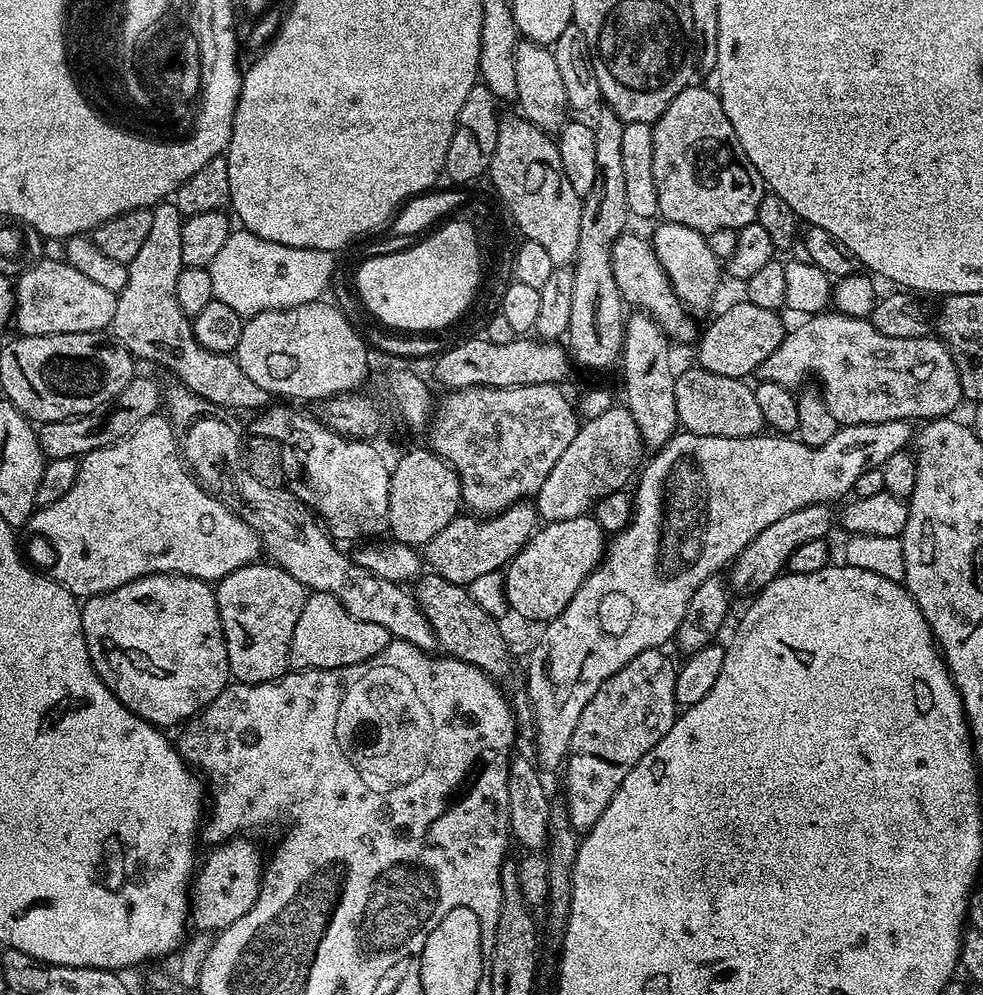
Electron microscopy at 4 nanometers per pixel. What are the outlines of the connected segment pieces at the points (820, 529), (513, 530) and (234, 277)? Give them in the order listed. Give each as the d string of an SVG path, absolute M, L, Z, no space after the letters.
M808 504L804 508L794 510L794 514L786 514L786 518L778 518L778 522L770 522L770 526L752 539L732 561L732 573L727 573L726 576L731 591L755 594L777 579L785 571L790 554L795 548L802 546L802 542L822 540L829 535L827 532L832 528L832 520L834 524L832 510L832 504Z
M532 502L510 506L499 516L481 518L475 514L463 515L453 515L452 519L442 526L442 530L438 530L438 534L434 534L434 538L430 538L430 542L422 548L423 563L433 573L448 582L463 586L472 586L475 580L507 568L538 527L536 505Z
M233 230L207 269L213 297L247 318L321 299L324 291L329 291L332 276L338 271L336 258L326 250L282 246L278 242L266 242L266 238L258 238L253 232Z

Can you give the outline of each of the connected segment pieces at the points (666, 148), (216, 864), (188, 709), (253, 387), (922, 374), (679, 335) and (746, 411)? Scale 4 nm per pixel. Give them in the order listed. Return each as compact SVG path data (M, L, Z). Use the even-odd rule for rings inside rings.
M689 86L663 108L664 113L652 124L659 215L669 224L690 226L690 230L705 234L722 227L739 230L756 223L766 185L746 158L719 95L713 89Z
M233 838L215 845L197 867L190 889L190 920L204 932L219 934L254 906L264 878L264 864L252 840Z
M179 572L143 576L137 580L126 582L122 586L118 586L113 592L107 592L101 596L87 597L83 601L80 617L82 618L82 630L86 638L86 646L90 654L90 662L94 666L98 678L102 678L102 682L115 694L118 702L122 702L122 706L126 706L126 710L130 710L138 718L157 725L161 729L168 730L171 724L180 726L191 720L207 704L214 702L214 698L218 698L218 694L222 694L222 690L228 687L230 683L228 655L226 654L224 631L222 630L220 611L218 610L218 602L216 601L216 589L207 580L181 576Z
M161 202L152 208L150 235L142 245L142 250L138 250L138 254L134 254L134 258L127 264L126 286L122 286L116 298L111 335L126 351L132 353L137 361L149 360L152 364L161 364L162 367L169 368L180 379L177 381L183 387L190 389L195 396L201 396L206 402L217 404L218 407L227 410L267 409L274 400L272 393L262 390L258 382L250 382L250 378L242 374L242 366L238 366L238 362L231 355L211 352L206 350L206 346L198 346L198 338L194 338L191 319L184 313L182 306L178 306L178 294L174 294L174 286L178 286L178 274L185 268L182 262L183 225L184 216L175 202Z
M825 310L817 312L814 316L801 319L801 324L796 329L785 331L784 340L778 346L778 350L774 350L774 354L769 354L766 362L762 362L758 369L758 376L760 380L766 382L778 382L782 386L796 390L805 383L804 379L808 375L817 376L818 387L824 393L824 401L826 406L830 406L830 414L834 414L837 425L843 426L845 424L869 424L870 422L894 422L895 420L907 420L909 422L927 422L929 420L939 420L941 418L948 418L953 415L952 412L959 406L960 400L965 399L964 391L960 385L958 378L958 366L954 366L954 358L950 354L947 344L943 340L937 338L935 335L929 334L927 336L919 336L918 338L890 338L886 334L882 334L873 326L871 319L862 316L844 316L842 313L835 310Z
M625 231L612 246L610 266L614 268L614 282L618 282L620 297L624 299L625 305L652 316L654 322L658 322L660 329L668 335L669 341L681 340L691 345L697 339L698 327L692 321L693 313L676 297L676 291L672 289L672 283L658 262L656 251L652 249L651 239L636 238Z
M691 366L676 376L674 397L677 403L679 427L699 436L755 436L765 427L762 410L756 401L755 391L747 388L743 379L726 378L722 374L710 374L710 370Z

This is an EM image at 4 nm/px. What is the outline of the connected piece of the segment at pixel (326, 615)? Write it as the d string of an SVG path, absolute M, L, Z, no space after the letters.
M312 592L306 606L302 606L298 626L294 626L288 663L296 670L341 668L379 656L389 642L388 631L382 626L374 626L374 622L362 622L351 616L336 596L328 592Z

